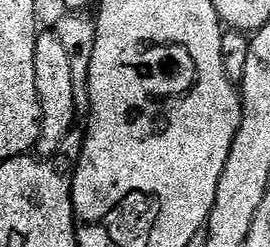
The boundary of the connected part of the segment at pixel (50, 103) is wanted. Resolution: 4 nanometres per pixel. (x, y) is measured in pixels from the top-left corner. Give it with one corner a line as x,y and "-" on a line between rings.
42,29
35,44
35,92
38,93
41,109
41,131
35,147
41,156
53,156
65,142
65,137
73,130
73,121
77,118
79,103
75,100
75,88
71,76
71,60
67,48
59,41
59,36
52,29

